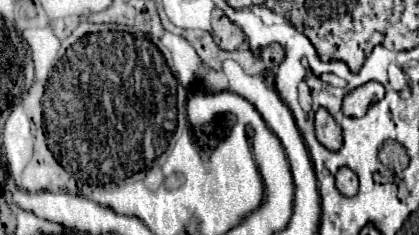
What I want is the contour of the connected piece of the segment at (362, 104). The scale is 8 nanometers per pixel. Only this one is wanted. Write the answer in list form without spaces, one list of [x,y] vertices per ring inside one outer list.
[[[368,82],[356,90],[352,90],[346,98],[344,98],[344,106],[342,112],[346,116],[364,116],[366,110],[370,108],[370,104],[378,102],[384,98],[384,86],[378,82]]]

